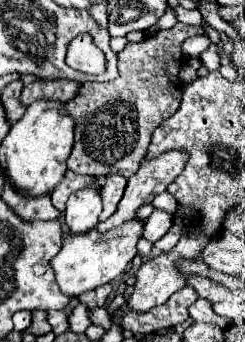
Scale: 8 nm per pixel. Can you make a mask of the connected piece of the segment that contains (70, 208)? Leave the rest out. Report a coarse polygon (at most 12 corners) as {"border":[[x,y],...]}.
{"border":[[98,186],[74,192],[66,202],[66,224],[82,234],[98,224]]}

